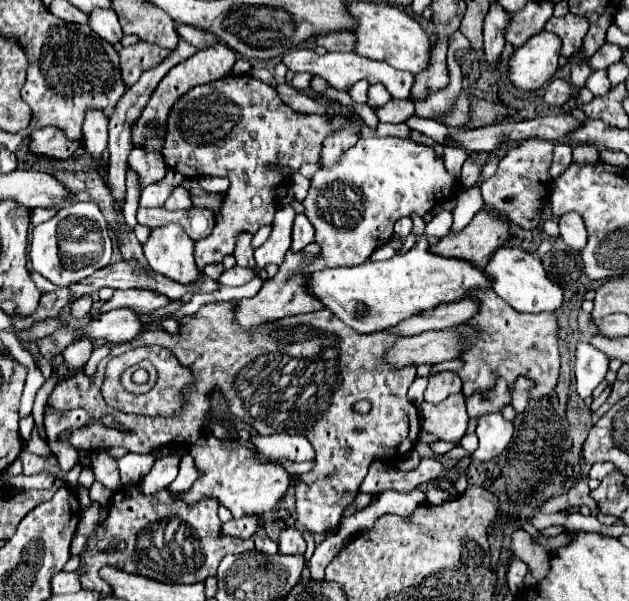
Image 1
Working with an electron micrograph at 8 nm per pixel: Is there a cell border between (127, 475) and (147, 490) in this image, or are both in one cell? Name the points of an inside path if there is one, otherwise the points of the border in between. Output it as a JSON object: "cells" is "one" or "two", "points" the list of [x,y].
{"cells":"two","points":[[136,486],[150,472],[156,460],[167,457],[175,452]]}

